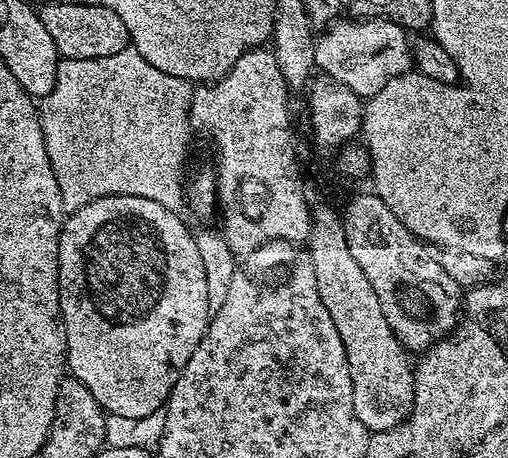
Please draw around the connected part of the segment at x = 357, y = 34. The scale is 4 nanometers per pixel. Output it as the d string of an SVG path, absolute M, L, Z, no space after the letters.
M378 17L343 20L333 21L316 38L314 63L322 74L343 83L343 87L351 87L362 99L368 99L383 91L391 79L410 72L413 65L411 37L400 25Z

